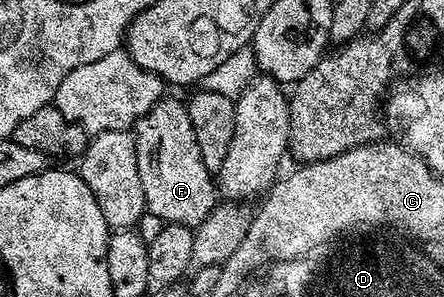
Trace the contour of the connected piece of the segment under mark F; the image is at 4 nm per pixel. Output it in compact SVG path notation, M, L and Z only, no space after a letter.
M170 96L160 98L159 102L152 107L151 111L135 123L133 133L135 136L135 147L137 148L137 172L141 176L141 188L147 201L147 210L163 218L164 223L172 226L189 226L192 228L200 226L209 216L211 209L217 205L217 182L213 177L212 171L205 168L205 160L201 160L201 148L197 148L197 136L193 132L193 120L189 120L189 112L187 111L186 105L182 101L178 102L177 99L170 98Z

